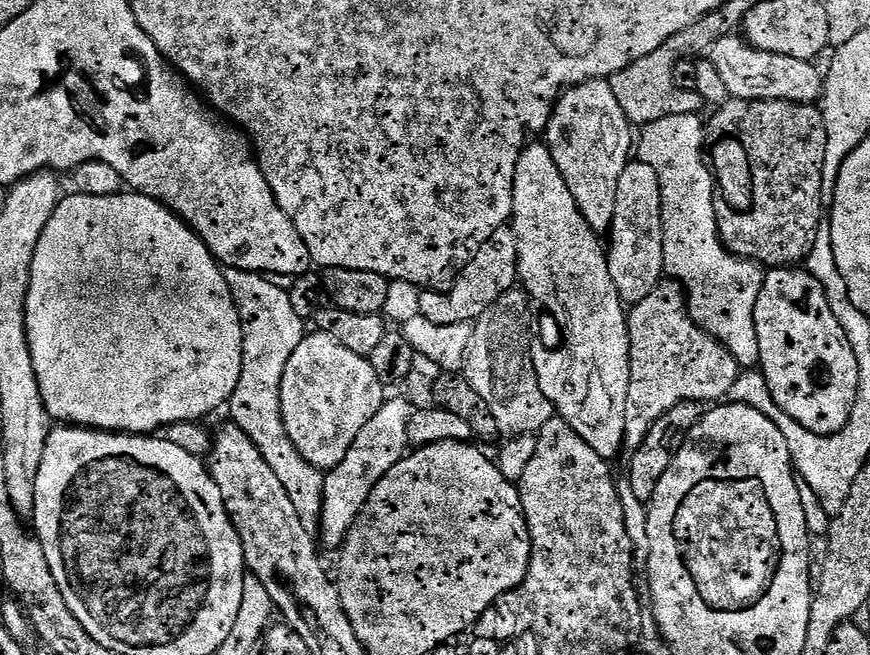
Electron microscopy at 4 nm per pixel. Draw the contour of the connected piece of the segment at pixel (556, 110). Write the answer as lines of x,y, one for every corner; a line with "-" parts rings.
588,80
584,84
578,84
573,88
565,89
559,99
556,102
555,107
552,110
552,116
548,120
548,127
544,131
544,143
547,145
548,150
551,154
551,158
554,164
557,166
559,172
563,176
563,180
567,184
568,192
575,200
575,204
579,208
579,212
583,214
583,218
588,224
593,227
598,228
599,225
604,227
611,221
613,206
616,204
616,186
617,182
620,180
622,170
625,168
627,161
625,157
622,158
620,154
620,140
618,138
618,132
613,125
611,114
608,112
609,108
611,110
612,103
614,102
613,92
611,88
611,83
608,80

